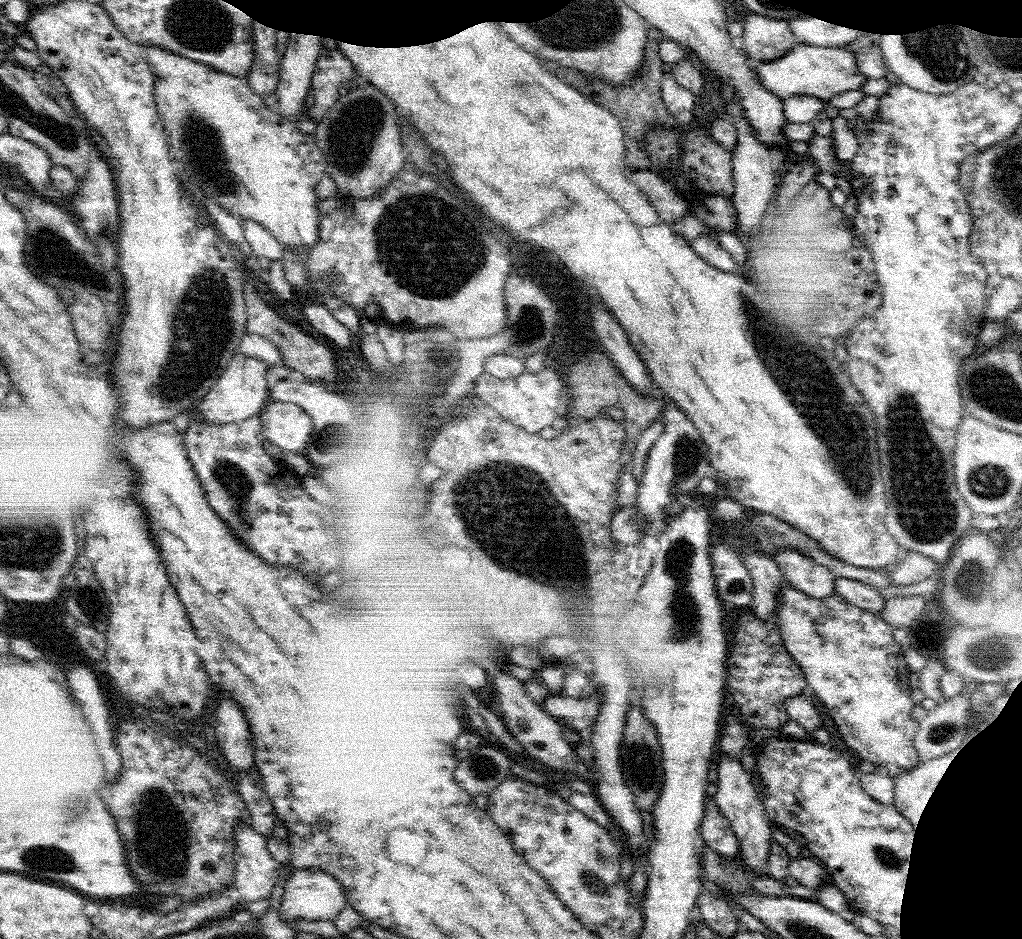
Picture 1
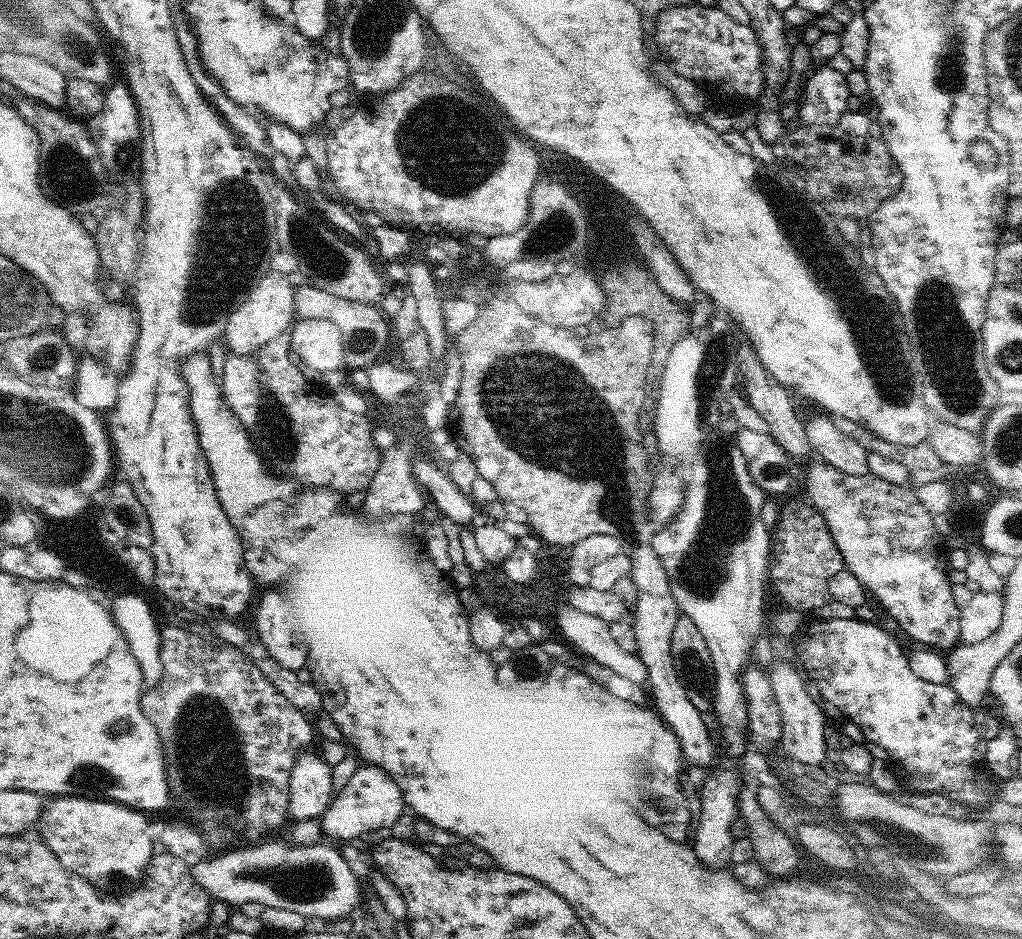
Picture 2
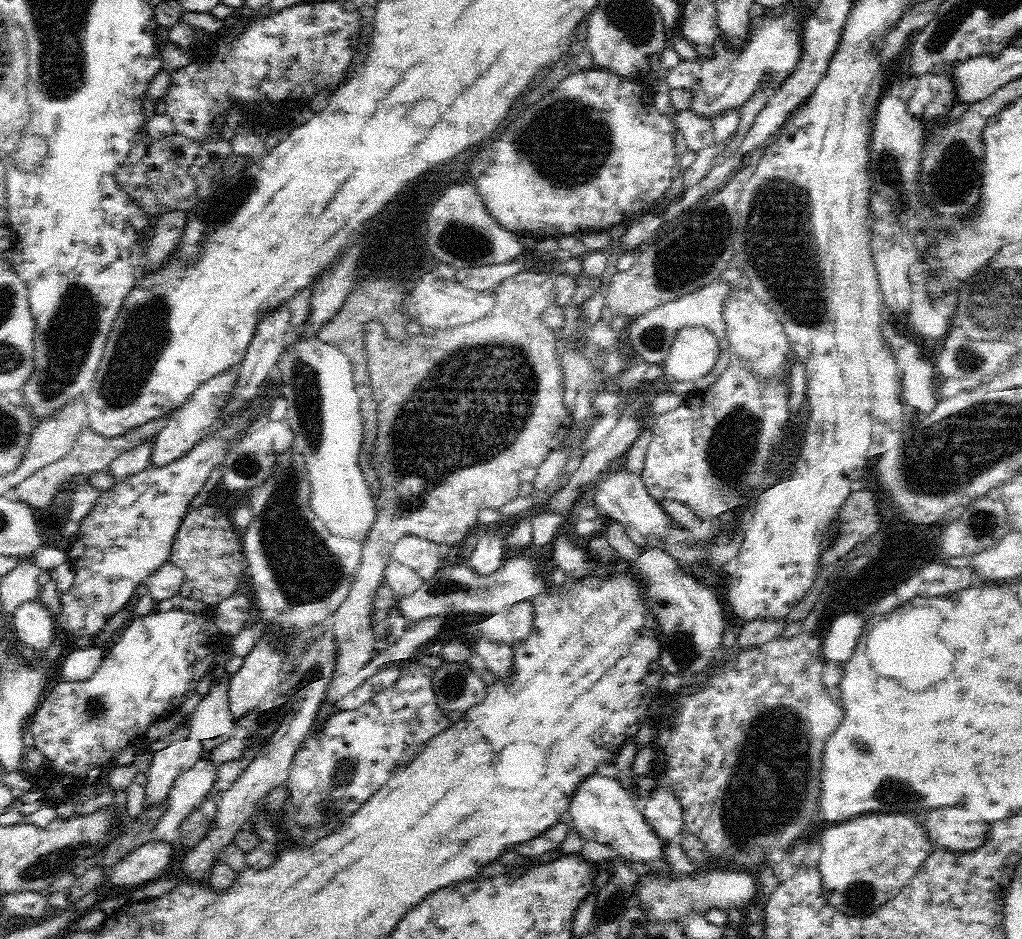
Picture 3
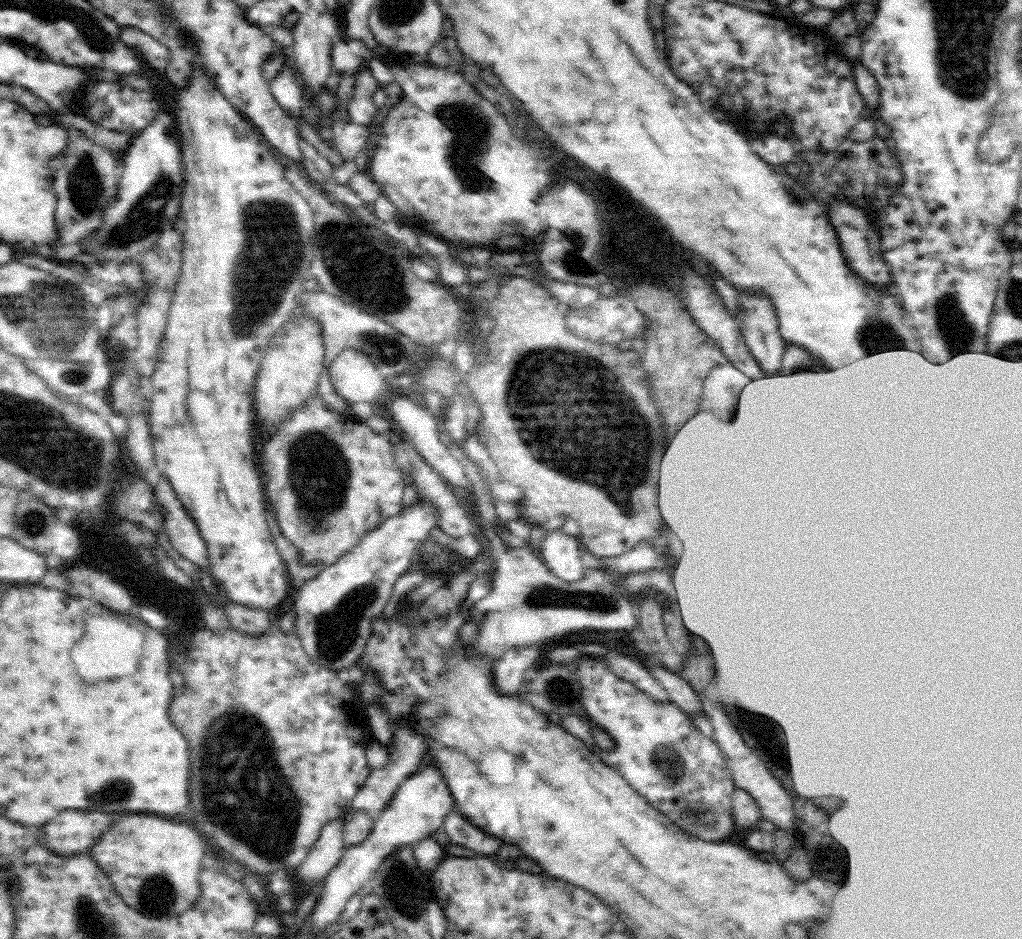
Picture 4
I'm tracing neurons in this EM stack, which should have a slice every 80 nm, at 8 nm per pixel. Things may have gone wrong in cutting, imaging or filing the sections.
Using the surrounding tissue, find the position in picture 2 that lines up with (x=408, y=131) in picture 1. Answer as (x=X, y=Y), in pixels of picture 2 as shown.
(x=427, y=35)

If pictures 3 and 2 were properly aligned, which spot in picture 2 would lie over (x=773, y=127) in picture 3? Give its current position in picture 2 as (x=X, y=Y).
(x=239, y=126)

